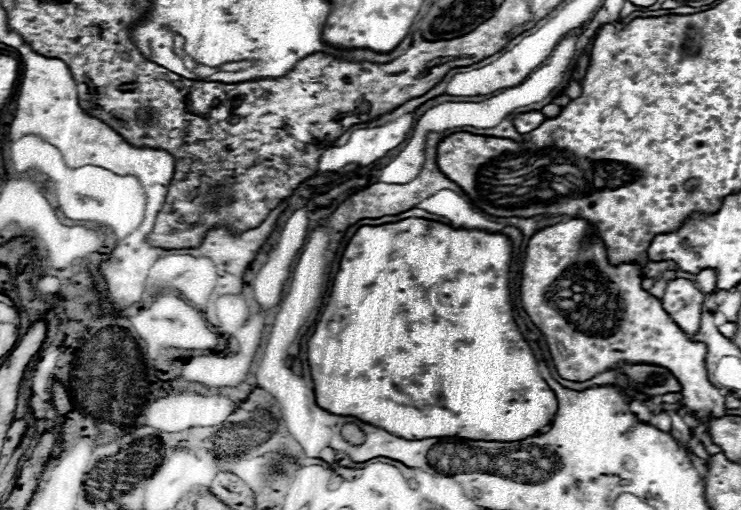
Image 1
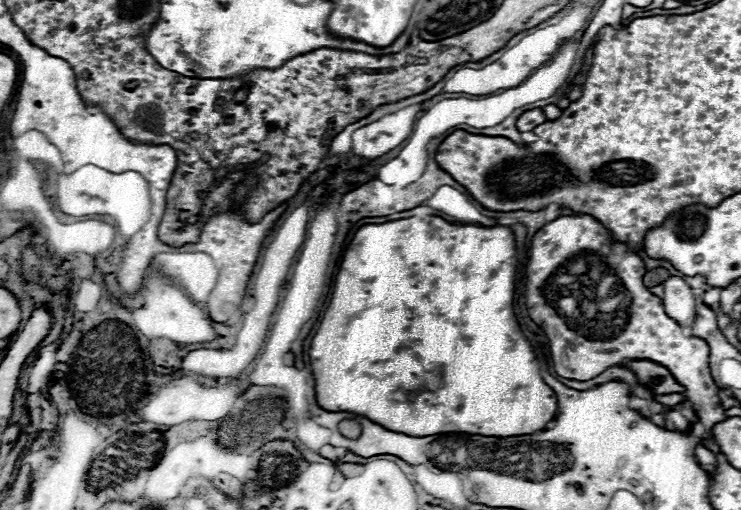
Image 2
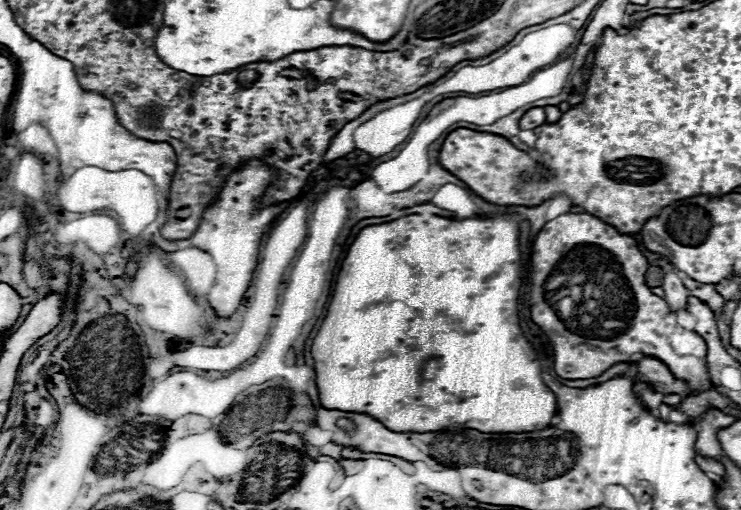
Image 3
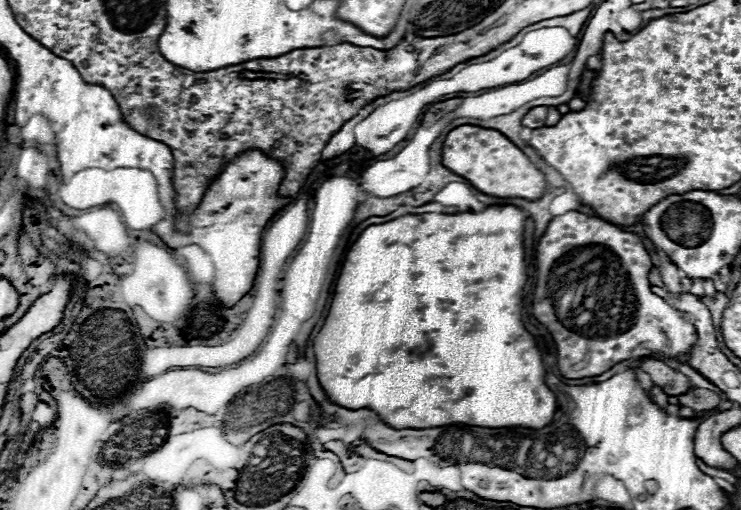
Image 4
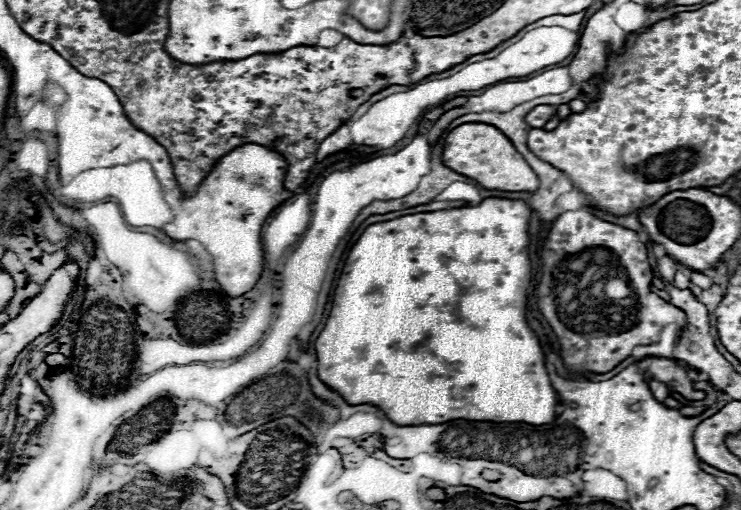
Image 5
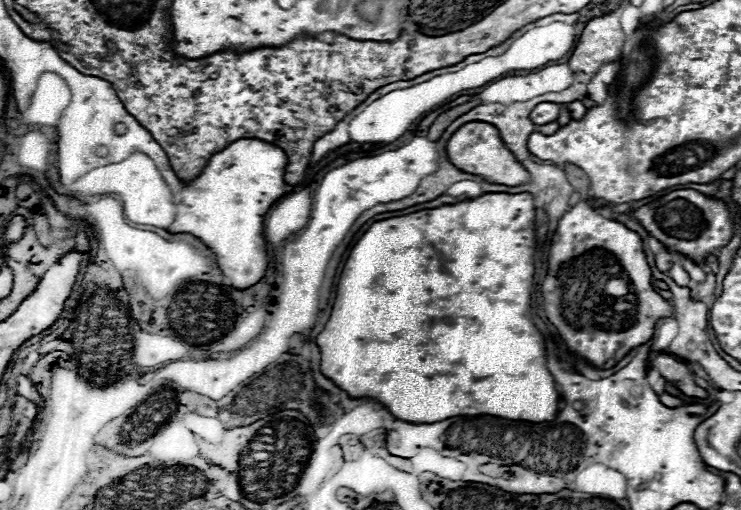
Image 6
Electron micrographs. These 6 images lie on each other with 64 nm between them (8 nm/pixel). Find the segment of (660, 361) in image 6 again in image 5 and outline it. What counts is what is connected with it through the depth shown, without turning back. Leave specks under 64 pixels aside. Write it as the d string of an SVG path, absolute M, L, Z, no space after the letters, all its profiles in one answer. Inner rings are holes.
M648 358L644 364L646 370L662 384L668 386L670 392L678 392L688 400L702 400L704 392L694 390L692 380L688 378L686 370L672 358Z

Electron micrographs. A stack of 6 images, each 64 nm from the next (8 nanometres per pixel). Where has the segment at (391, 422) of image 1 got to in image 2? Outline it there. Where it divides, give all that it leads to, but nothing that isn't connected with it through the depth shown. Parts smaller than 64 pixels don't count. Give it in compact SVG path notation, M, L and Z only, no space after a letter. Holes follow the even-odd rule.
M412 216L412 218L404 218L404 220L394 220L394 222L386 222L386 224L368 224L368 226L362 226L352 242L348 244L346 252L344 252L344 258L340 262L340 272L336 274L336 280L334 280L334 292L332 292L332 300L324 312L324 318L320 322L320 328L316 332L316 336L312 338L314 346L310 346L310 364L312 364L312 372L314 372L314 378L316 378L316 398L318 398L318 404L324 408L324 410L332 410L332 412L354 412L358 416L364 416L380 426L384 426L386 430L396 430L400 434L408 434L408 436L434 436L434 434L448 434L448 432L464 432L464 434L480 434L480 436L496 436L496 438L508 438L508 436L524 436L524 434L534 434L538 430L544 430L546 424L556 416L556 394L554 390L542 380L540 376L540 368L538 368L538 360L528 344L528 340L524 338L524 334L520 332L520 326L514 318L514 268L516 268L516 248L514 248L514 236L510 232L508 226L492 226L492 228L486 228L486 226L476 226L476 224L450 224L438 216L424 216L424 218L418 218L418 216Z

